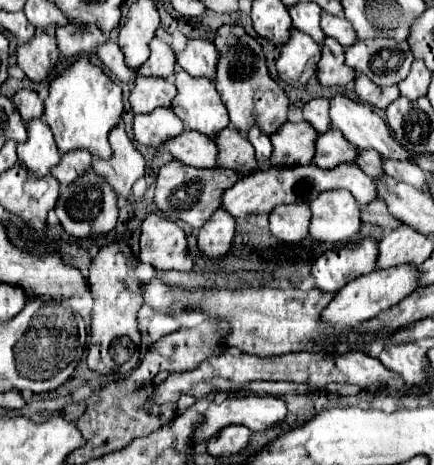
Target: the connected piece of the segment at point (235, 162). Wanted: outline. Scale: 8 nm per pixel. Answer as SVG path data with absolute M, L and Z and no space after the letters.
M224 129L214 137L218 157L218 167L234 169L234 171L252 171L256 169L254 159L254 147L248 143L244 131L236 129Z

